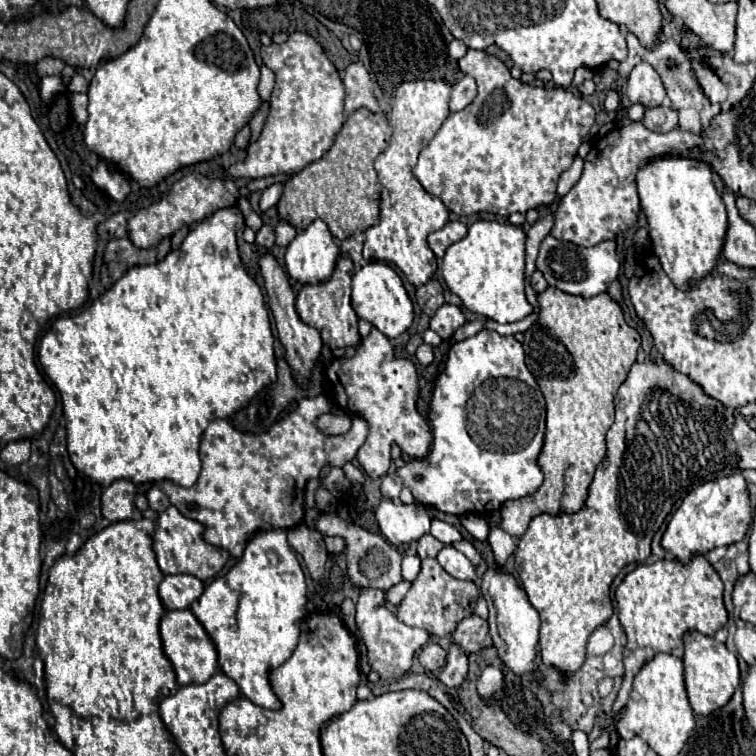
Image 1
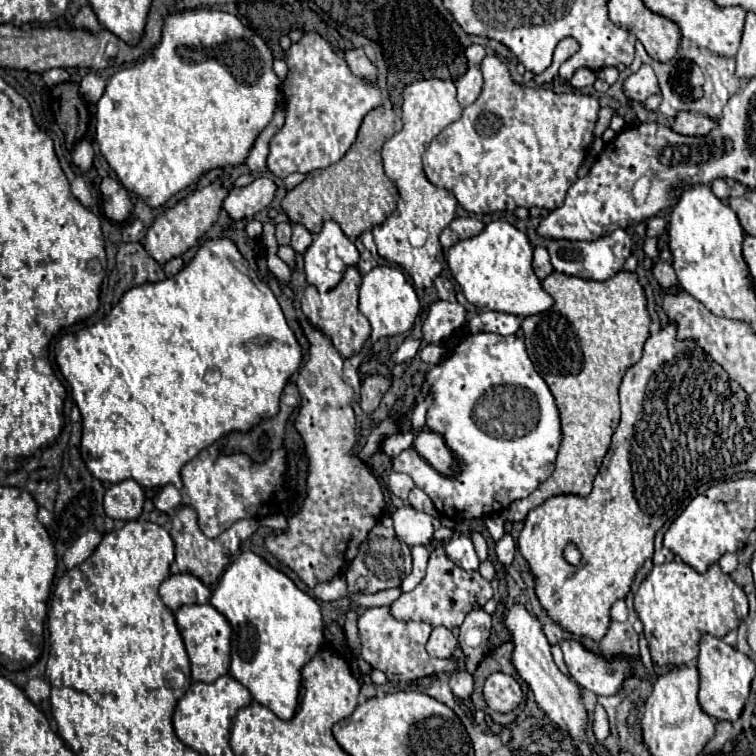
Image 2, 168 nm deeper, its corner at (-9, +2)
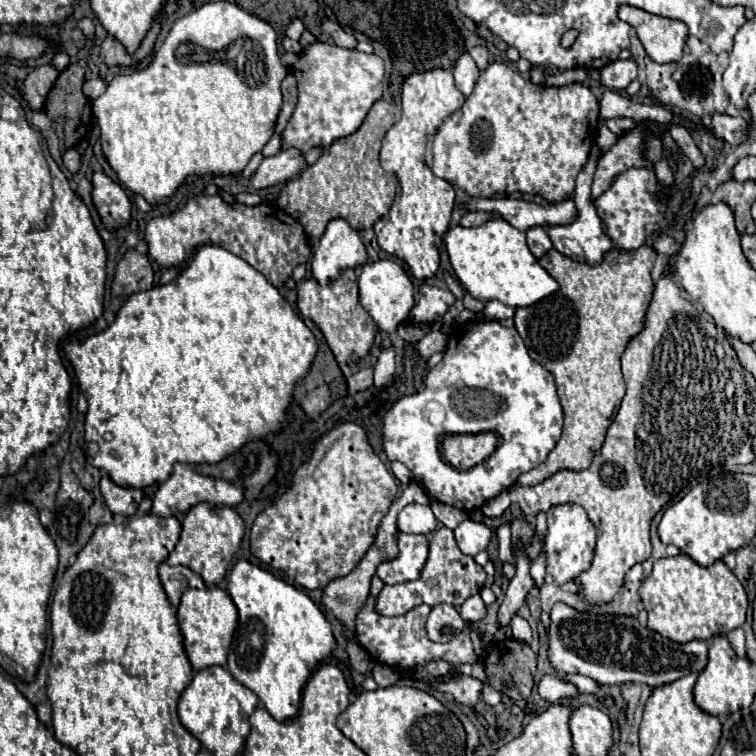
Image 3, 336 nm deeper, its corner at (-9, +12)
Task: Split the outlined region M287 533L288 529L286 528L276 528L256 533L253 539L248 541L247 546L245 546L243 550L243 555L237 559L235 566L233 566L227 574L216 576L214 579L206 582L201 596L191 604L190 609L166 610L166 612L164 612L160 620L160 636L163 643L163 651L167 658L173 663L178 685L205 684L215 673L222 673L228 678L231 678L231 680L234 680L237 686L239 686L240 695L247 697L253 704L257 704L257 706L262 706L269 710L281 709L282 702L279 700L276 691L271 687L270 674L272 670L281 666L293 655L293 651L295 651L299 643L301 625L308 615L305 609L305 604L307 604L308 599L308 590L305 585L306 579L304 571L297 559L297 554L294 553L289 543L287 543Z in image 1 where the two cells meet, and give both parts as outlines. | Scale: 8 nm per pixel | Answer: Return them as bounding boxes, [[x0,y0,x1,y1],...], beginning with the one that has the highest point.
[[190,528,308,710],[160,609,220,685]]

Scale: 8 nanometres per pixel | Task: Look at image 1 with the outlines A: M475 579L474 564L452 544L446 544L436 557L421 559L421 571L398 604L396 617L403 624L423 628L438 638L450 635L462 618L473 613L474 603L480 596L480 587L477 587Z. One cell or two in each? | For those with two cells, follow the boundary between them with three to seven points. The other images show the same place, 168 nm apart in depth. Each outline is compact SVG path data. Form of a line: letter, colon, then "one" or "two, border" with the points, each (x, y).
A: two, border (436, 557), (439, 565), (450, 575), (458, 579), (473, 581)

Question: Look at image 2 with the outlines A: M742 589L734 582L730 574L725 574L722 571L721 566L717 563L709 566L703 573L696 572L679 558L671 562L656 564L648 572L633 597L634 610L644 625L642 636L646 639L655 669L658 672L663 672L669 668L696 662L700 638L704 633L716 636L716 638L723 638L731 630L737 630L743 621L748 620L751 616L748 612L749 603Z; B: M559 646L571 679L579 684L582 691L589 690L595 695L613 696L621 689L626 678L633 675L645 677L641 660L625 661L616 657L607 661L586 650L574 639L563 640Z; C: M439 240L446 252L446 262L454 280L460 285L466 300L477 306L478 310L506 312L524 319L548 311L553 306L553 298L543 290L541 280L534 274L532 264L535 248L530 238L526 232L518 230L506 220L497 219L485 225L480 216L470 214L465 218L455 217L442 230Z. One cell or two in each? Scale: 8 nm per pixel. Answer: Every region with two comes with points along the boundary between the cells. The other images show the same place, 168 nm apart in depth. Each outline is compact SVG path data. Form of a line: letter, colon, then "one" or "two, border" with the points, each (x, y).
A: one
B: one
C: two, border (485, 225), (477, 234), (456, 241), (446, 252)

